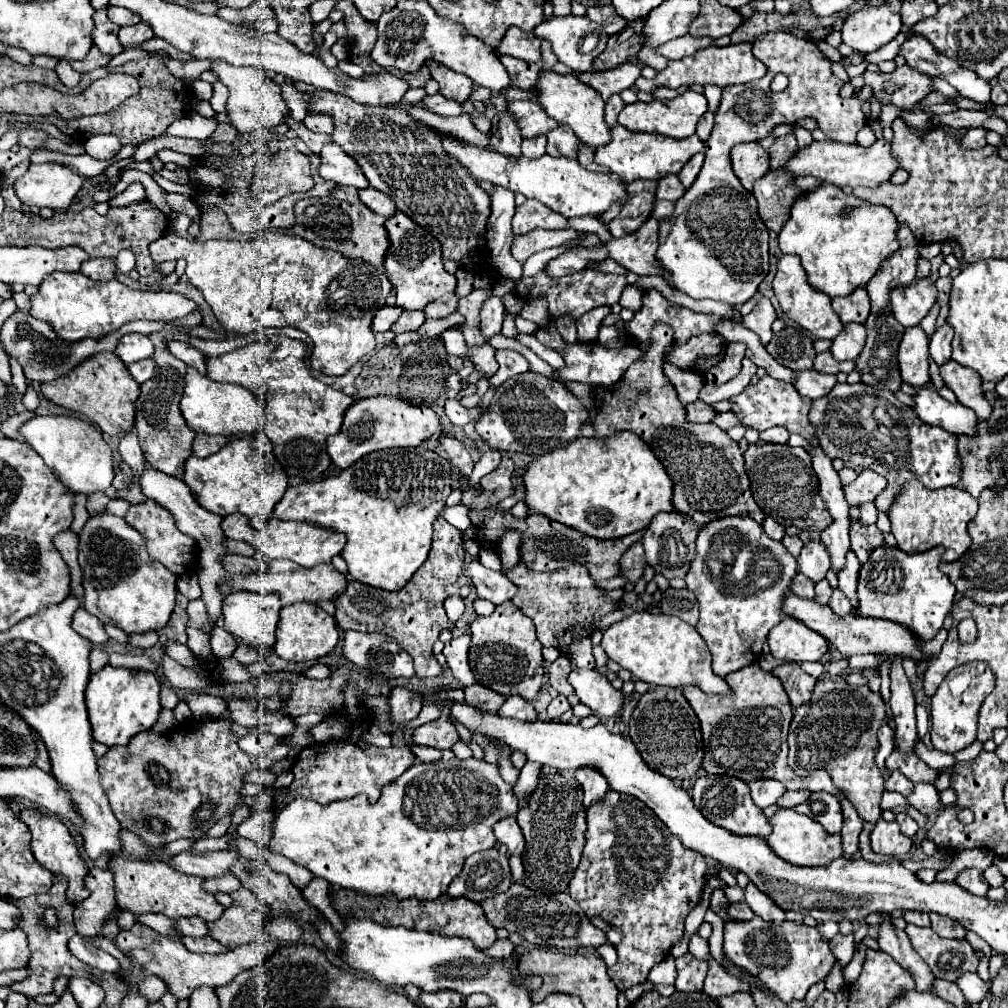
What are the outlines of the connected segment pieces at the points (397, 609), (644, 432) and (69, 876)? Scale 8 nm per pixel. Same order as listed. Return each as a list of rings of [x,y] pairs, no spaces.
[[[440,516],[434,522],[432,550],[428,554],[428,560],[418,568],[418,574],[414,574],[414,578],[410,578],[410,582],[398,592],[384,592],[350,580],[346,594],[342,594],[342,598],[338,598],[336,602],[336,622],[342,630],[358,630],[364,634],[384,632],[414,658],[414,668],[420,678],[438,676],[442,672],[442,666],[432,654],[432,644],[438,640],[442,630],[452,630],[456,626],[448,620],[442,604],[450,594],[466,598],[470,594],[470,588],[472,582],[464,570],[462,534]]]
[[[660,322],[654,324],[644,358],[638,358],[630,370],[626,370],[626,378],[622,378],[618,386],[612,386],[610,392],[604,392],[602,388],[594,390],[596,398],[604,402],[592,418],[596,436],[608,438],[622,430],[638,434],[656,452],[658,460],[672,476],[676,510],[692,518],[696,526],[706,526],[724,516],[748,516],[762,524],[766,516],[752,498],[750,480],[738,444],[714,424],[686,422],[686,410],[680,404],[674,386],[668,384],[668,378],[662,372],[662,354],[672,340],[674,334],[670,326]]]
[[[26,808],[20,812],[20,820],[28,826],[30,834],[32,834],[32,852],[34,858],[52,874],[64,874],[64,878],[68,880],[68,890],[66,890],[66,898],[70,904],[78,906],[82,900],[86,900],[90,896],[90,892],[84,886],[84,878],[88,874],[88,868],[84,864],[84,860],[78,854],[78,846],[74,842],[74,838],[70,836],[68,828],[52,816],[46,816],[34,808]]]

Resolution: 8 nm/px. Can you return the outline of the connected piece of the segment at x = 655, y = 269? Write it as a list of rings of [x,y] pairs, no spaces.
[[[648,218],[636,232],[612,238],[608,244],[610,258],[614,258],[620,266],[626,270],[638,274],[638,276],[664,276],[670,288],[676,288],[670,280],[670,274],[660,266],[656,258],[658,250],[658,220]]]

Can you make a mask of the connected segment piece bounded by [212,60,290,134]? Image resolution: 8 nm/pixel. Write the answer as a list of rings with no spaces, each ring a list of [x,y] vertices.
[[[216,60],[212,70],[220,78],[220,82],[226,84],[226,88],[230,90],[230,98],[226,102],[226,112],[228,112],[232,126],[238,132],[248,134],[254,130],[270,130],[270,128],[282,124],[286,116],[290,116],[290,110],[288,110],[284,98],[280,96],[280,86],[274,84],[272,78],[266,78],[258,68],[236,68],[222,60]]]

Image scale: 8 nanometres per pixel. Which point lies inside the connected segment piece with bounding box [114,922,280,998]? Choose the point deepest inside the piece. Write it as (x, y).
(183, 971)

